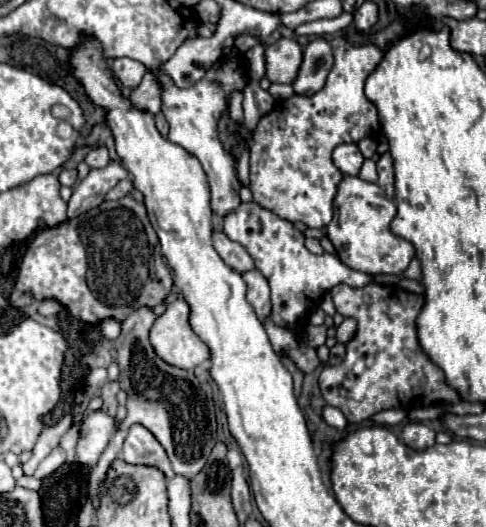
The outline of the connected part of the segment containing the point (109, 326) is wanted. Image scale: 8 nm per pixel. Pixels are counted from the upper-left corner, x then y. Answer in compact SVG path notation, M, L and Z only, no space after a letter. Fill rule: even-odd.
M105 319L101 323L101 333L105 339L111 339L115 341L119 335L121 335L121 323L117 319Z

